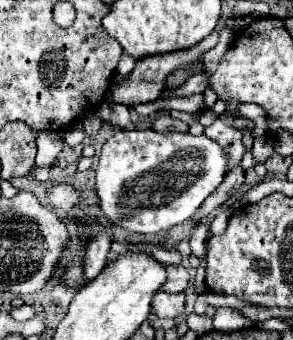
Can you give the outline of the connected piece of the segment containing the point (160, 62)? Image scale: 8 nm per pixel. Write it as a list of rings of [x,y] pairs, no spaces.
[[[224,21],[218,23],[218,27],[214,29],[214,33],[212,33],[210,37],[206,37],[202,43],[198,43],[198,45],[186,49],[186,51],[178,51],[178,53],[170,53],[170,55],[156,55],[156,57],[138,61],[136,67],[134,67],[134,71],[132,71],[132,75],[130,75],[130,79],[126,79],[122,85],[114,85],[114,87],[110,89],[108,101],[112,101],[112,103],[122,103],[122,105],[128,105],[128,107],[138,105],[138,103],[156,101],[156,99],[162,95],[162,91],[166,89],[166,81],[168,81],[168,77],[170,77],[174,71],[196,63],[196,61],[202,57],[202,53],[206,53],[208,49],[212,49],[212,47],[218,43],[218,35],[220,35],[222,27],[224,27]]]

